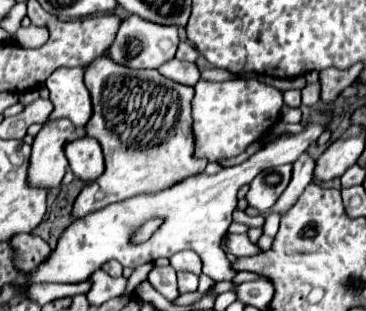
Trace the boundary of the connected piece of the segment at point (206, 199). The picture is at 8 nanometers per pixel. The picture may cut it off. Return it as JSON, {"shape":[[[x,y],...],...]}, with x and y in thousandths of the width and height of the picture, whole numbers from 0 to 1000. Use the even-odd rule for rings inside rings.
{"shape":[[[847,357],[836,402],[820,428],[787,434],[781,447],[754,447],[743,460],[727,460],[716,479],[705,479],[678,518],[645,537],[607,543],[585,563],[530,563],[519,576],[503,576],[497,588],[481,588],[475,601],[459,601],[454,614],[432,614],[426,627],[372,627],[333,653],[295,659],[273,678],[257,678],[213,711],[202,711],[164,762],[158,794],[142,807],[142,820],[115,846],[93,878],[77,878],[77,916],[82,910],[219,910],[235,904],[262,865],[273,865],[290,839],[317,833],[339,859],[372,865],[388,846],[404,846],[432,826],[470,826],[486,807],[525,801],[546,820],[557,865],[552,878],[579,891],[585,904],[628,904],[645,878],[628,859],[628,839],[617,833],[612,807],[601,801],[601,775],[623,743],[623,723],[634,717],[634,678],[645,672],[645,621],[661,595],[678,595],[710,550],[803,524],[820,492],[831,492],[863,447],[896,415],[907,376],[896,363]],[[415,698],[443,698],[443,730],[388,788],[361,788],[355,756],[372,730],[399,717]]]}

